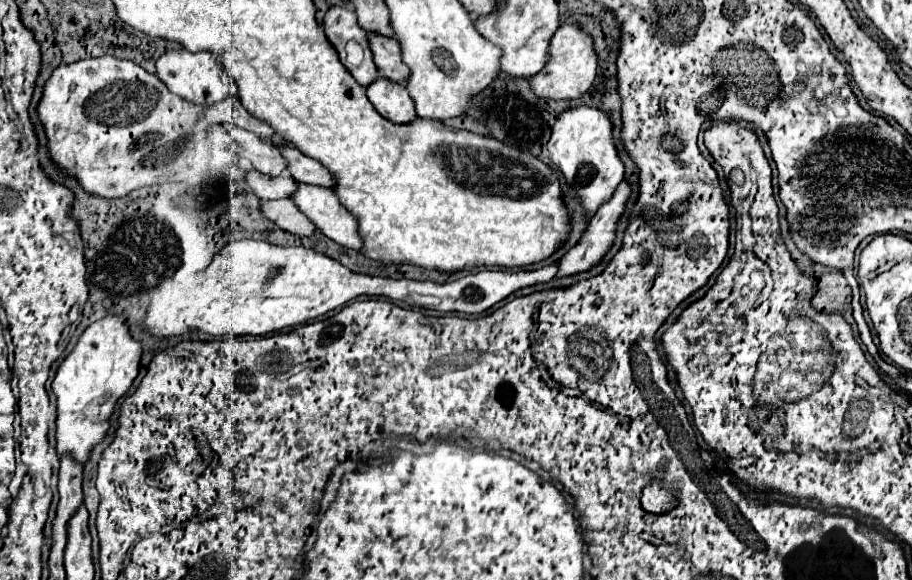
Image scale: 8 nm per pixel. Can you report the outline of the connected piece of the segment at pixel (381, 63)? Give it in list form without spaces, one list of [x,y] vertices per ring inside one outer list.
[[[373,31],[367,33],[367,39],[369,39],[369,47],[371,47],[371,53],[373,53],[373,59],[375,59],[375,65],[381,73],[381,77],[387,77],[395,83],[405,83],[409,69],[401,61],[401,51],[397,47],[397,39],[385,37],[385,35],[379,35]]]

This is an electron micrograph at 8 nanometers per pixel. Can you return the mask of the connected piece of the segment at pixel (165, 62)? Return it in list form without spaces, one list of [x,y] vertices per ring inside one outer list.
[[[187,49],[169,51],[169,53],[161,55],[161,59],[157,61],[157,75],[171,93],[175,93],[191,103],[197,103],[197,105],[219,103],[237,91],[233,79],[221,67],[217,55],[207,53],[207,51],[199,51],[199,53],[191,53]]]

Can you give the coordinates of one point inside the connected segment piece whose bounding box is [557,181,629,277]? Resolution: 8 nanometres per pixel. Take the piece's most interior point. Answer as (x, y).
(598, 236)

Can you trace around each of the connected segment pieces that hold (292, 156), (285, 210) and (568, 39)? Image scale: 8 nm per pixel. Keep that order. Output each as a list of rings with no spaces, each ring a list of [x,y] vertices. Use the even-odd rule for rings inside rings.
[[[275,145],[281,155],[287,159],[287,171],[291,173],[291,177],[295,181],[301,183],[313,183],[313,185],[321,185],[321,187],[333,187],[333,177],[329,173],[329,169],[325,169],[319,161],[303,155],[299,149],[289,147],[289,145]]]
[[[271,199],[261,201],[261,213],[277,223],[283,231],[295,233],[295,235],[311,235],[315,231],[315,225],[295,207],[291,199]]]
[[[561,25],[549,43],[549,61],[543,71],[531,75],[527,81],[537,97],[543,99],[579,99],[593,83],[597,71],[597,55],[593,51],[593,39],[577,25]]]

